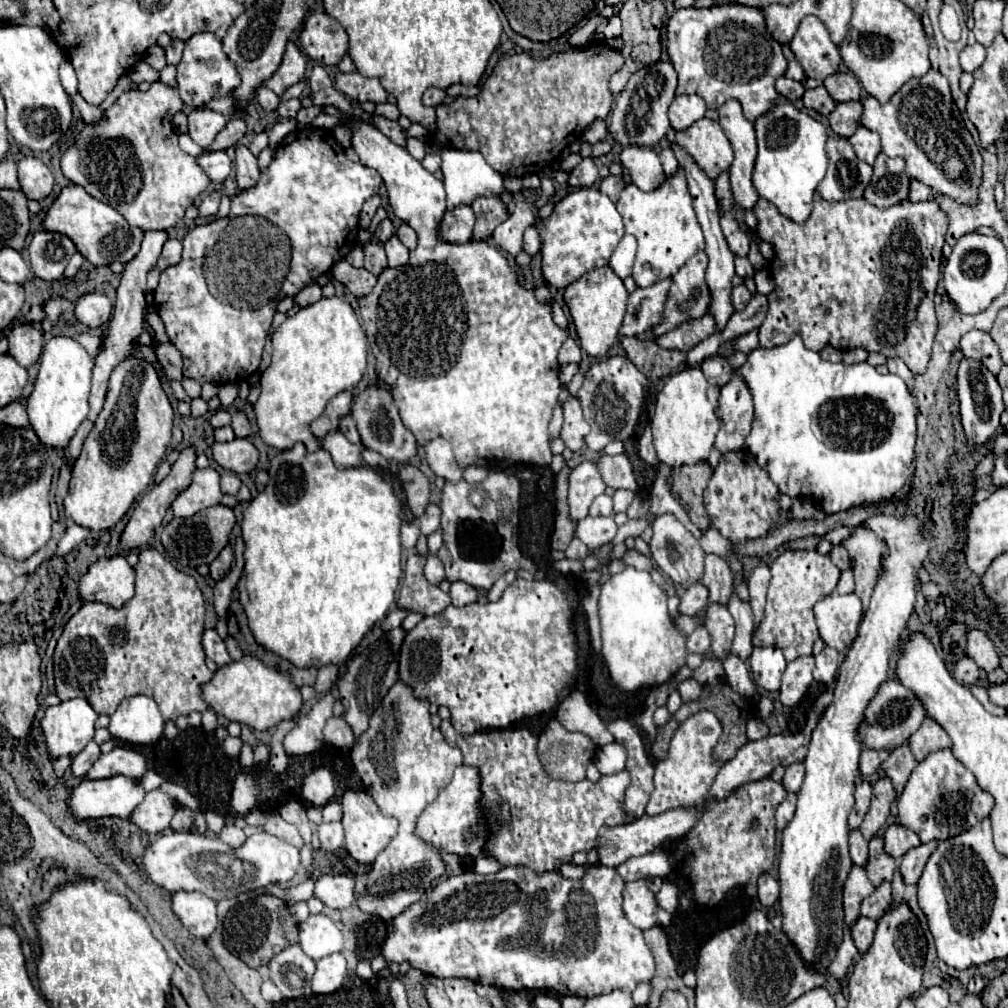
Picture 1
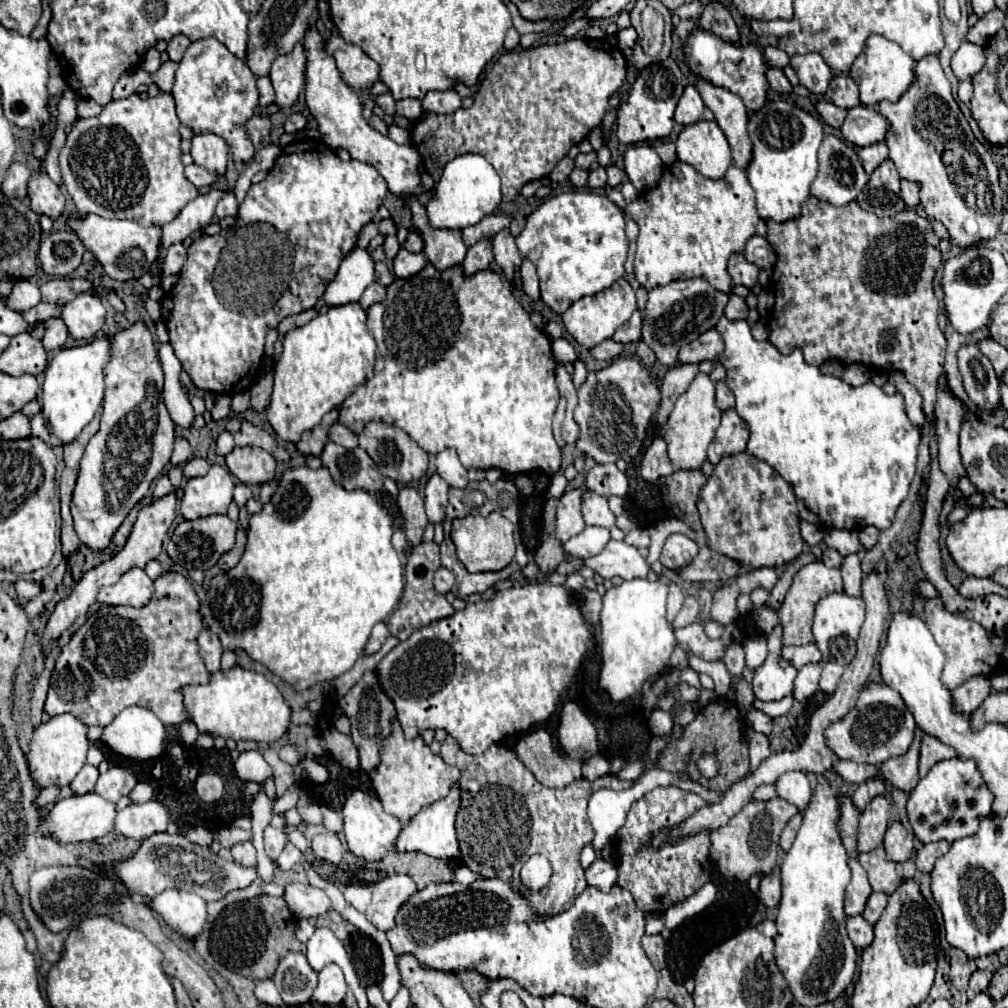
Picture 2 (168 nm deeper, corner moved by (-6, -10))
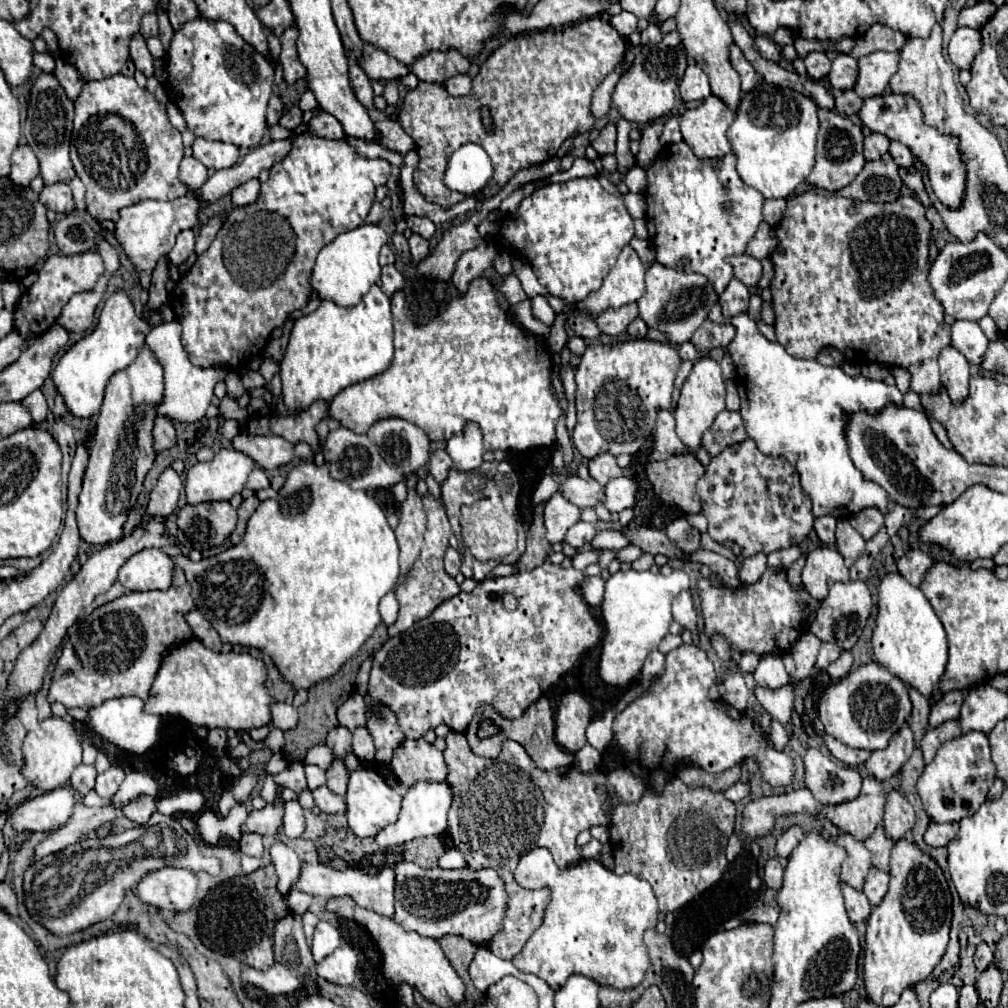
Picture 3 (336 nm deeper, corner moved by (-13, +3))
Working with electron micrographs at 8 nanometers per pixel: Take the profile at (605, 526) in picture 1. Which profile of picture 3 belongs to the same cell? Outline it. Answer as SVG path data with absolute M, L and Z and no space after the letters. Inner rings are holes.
M581 520L573 528L569 528L569 532L565 536L565 542L575 546L575 548L583 548L585 544L591 544L591 540L597 536L597 532L599 532L597 524Z

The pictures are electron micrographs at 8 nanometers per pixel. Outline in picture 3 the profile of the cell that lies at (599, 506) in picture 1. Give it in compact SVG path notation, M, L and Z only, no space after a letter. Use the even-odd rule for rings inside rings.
M569 476L561 486L561 492L567 500L577 504L579 508L595 510L599 502L605 502L605 486L597 484L597 480L593 480L591 476L587 480L579 476Z

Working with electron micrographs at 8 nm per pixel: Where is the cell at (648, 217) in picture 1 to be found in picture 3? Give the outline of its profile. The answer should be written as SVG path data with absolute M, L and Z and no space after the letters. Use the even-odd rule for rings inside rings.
M685 142L665 146L647 170L647 232L657 250L657 262L707 276L717 294L733 280L733 266L725 258L743 254L761 224L765 198L755 188L743 184L737 170L737 156L703 160Z

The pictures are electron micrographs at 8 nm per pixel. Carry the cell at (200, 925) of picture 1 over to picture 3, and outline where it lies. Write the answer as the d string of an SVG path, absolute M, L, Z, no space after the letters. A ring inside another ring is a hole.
M161 868L147 874L133 892L145 904L187 912L197 900L197 876L183 868Z

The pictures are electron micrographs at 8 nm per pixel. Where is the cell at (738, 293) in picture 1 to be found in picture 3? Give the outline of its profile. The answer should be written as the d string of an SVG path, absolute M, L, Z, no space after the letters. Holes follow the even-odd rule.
M733 278L729 282L729 286L725 288L725 292L721 294L719 304L723 306L725 316L737 316L737 314L745 312L749 306L749 288L745 284L741 284L737 278Z

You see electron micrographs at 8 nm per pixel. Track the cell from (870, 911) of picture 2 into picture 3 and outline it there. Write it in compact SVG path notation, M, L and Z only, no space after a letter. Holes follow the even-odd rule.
M871 868L869 876L865 880L865 888L863 888L863 892L869 898L869 902L873 906L877 906L885 898L887 890L889 890L889 874L887 872L881 872L877 868Z

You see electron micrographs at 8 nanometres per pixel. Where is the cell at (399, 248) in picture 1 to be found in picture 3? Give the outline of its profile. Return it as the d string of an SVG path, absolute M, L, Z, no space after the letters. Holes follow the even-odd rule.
M413 234L409 238L409 250L411 250L411 264L417 264L429 254L429 242L419 234Z

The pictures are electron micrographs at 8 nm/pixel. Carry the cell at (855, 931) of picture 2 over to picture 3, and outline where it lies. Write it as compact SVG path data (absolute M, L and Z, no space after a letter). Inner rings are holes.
M841 884L841 890L843 890L843 898L845 898L845 908L847 908L847 914L849 914L849 920L853 924L859 924L859 922L867 922L869 916L871 916L871 904L867 900L867 896L847 884Z

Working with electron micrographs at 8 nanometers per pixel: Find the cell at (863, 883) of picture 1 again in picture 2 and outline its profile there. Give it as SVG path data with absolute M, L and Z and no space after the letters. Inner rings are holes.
M850 857L848 859L848 865L852 869L852 879L846 887L846 895L844 895L844 911L848 917L854 917L854 915L860 915L864 911L864 905L866 905L866 899L868 895L872 893L872 887L868 883L868 873L866 869L858 863L858 859Z

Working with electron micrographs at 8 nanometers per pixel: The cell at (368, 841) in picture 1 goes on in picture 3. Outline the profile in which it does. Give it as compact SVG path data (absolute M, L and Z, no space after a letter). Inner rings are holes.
M361 768L351 774L345 800L347 800L349 828L359 838L369 838L369 836L377 836L377 832L381 832L381 828L385 828L387 824L393 824L397 820L403 798L399 792L395 792L391 786L387 786L379 774L375 774L373 770Z

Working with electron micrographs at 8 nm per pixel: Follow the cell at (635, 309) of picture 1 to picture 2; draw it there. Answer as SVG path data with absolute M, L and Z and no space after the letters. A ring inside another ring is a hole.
M634 311L632 317L622 327L616 329L612 339L616 343L636 343L640 339L640 329L642 329L642 313Z

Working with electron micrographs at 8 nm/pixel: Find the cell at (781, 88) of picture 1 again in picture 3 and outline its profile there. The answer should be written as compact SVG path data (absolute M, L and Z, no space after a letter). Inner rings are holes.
M757 36L755 38L755 48L759 50L759 54L765 58L765 60L771 60L771 62L779 62L781 58L781 48L771 40L771 38L765 38L765 36Z

